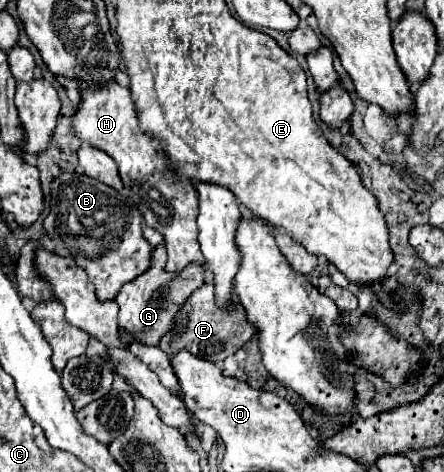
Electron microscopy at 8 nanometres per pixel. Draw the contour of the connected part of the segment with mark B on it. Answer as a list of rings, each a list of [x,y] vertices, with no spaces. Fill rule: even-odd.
[[[79,171],[61,173],[51,181],[51,201],[49,201],[49,211],[43,221],[43,227],[51,237],[51,241],[55,243],[55,253],[63,257],[73,257],[77,265],[87,271],[87,277],[95,285],[95,295],[99,301],[113,299],[125,283],[133,281],[137,275],[149,269],[153,245],[143,237],[141,213],[137,211],[135,205],[129,205],[123,193],[87,177],[85,173],[79,173]]]

